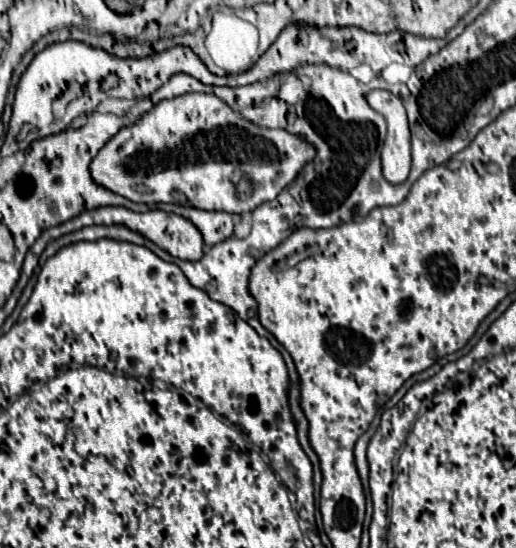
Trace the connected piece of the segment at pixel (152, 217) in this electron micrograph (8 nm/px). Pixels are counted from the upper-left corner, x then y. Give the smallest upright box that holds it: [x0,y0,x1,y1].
[90,206,204,260]

